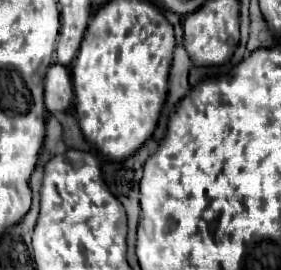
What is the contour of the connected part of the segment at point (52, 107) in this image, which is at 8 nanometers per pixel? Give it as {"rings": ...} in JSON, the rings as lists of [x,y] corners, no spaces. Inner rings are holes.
{"rings":[[[53,63],[45,75],[45,107],[49,113],[67,111],[73,105],[71,73],[67,67]]]}

